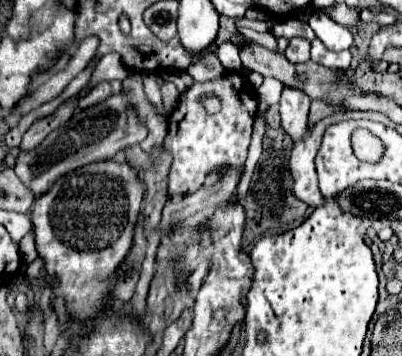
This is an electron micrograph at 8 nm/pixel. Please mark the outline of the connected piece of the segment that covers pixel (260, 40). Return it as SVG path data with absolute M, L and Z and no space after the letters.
M240 29L240 33L244 33L248 39L256 41L258 45L270 49L272 53L280 53L280 51L278 51L278 45L276 45L276 39L274 39L270 33L256 33L256 31L250 31L250 29Z

